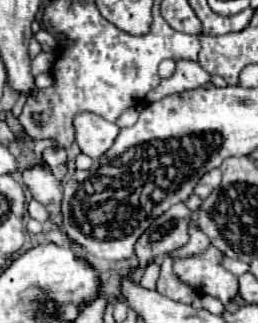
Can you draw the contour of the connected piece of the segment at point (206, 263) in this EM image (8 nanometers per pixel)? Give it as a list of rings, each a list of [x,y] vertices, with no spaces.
[[[208,246],[202,254],[174,260],[174,274],[194,292],[218,298],[224,306],[238,294],[238,278],[222,266],[224,254]]]

